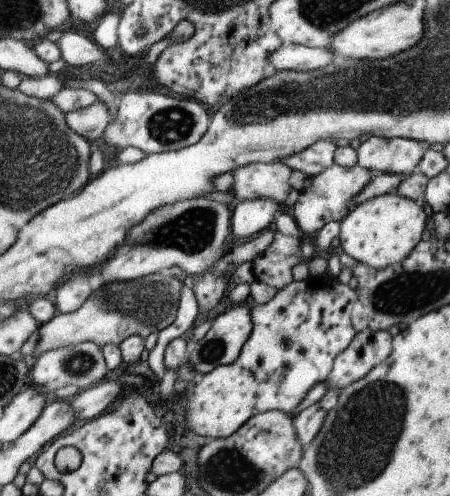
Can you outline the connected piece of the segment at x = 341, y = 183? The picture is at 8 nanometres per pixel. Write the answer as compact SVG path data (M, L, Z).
M336 163L319 172L308 188L299 191L298 200L294 204L294 210L292 210L292 216L294 216L301 231L304 234L314 234L330 221L341 222L351 209L354 196L358 196L364 190L373 174L374 172L366 170L362 166L356 165L346 168Z

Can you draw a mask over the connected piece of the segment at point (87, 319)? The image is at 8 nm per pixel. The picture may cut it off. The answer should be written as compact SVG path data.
M169 272L152 273L136 280L102 283L78 310L60 313L46 324L38 326L38 341L33 355L40 356L54 348L85 342L101 347L105 344L120 345L132 335L146 339L152 333L159 333L176 320L182 286L183 282Z

